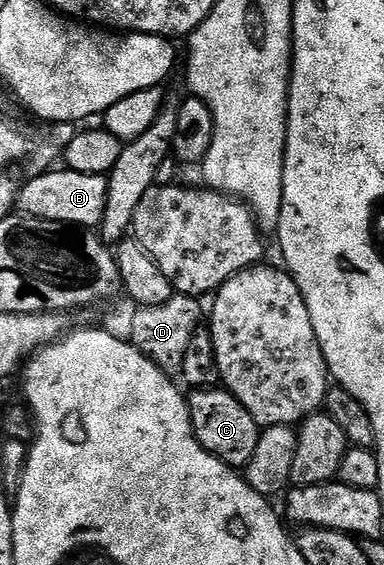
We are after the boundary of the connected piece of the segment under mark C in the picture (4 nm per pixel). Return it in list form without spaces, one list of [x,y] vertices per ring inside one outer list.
[[[226,388],[192,389],[187,398],[187,407],[191,413],[191,427],[195,438],[208,452],[217,456],[227,466],[245,468],[249,460],[253,458],[253,448],[257,448],[257,440],[261,433],[261,427],[255,423],[253,416],[243,407]]]

